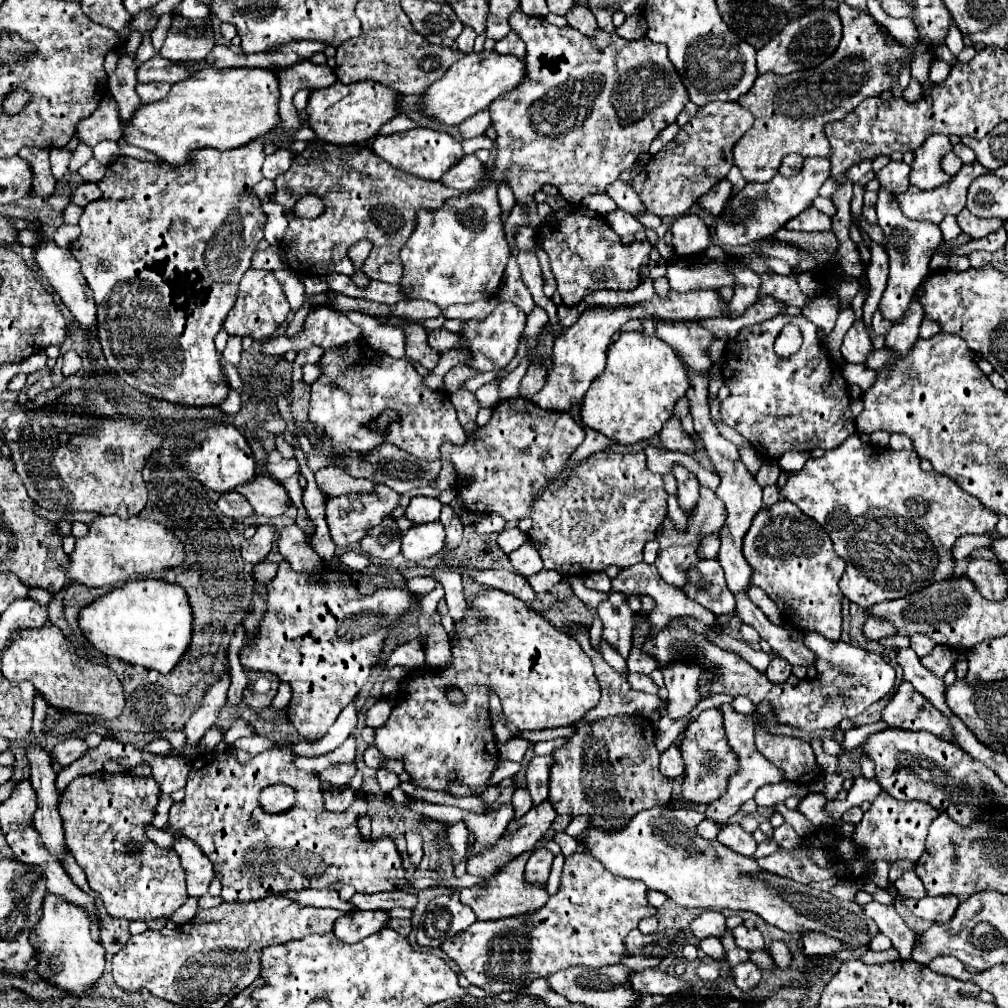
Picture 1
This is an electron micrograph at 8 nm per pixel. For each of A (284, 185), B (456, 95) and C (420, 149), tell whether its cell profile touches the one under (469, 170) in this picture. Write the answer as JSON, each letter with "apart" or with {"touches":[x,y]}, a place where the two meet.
{"A":{"touches":[447,185]},"B":"apart","C":{"touches":[451,167]}}

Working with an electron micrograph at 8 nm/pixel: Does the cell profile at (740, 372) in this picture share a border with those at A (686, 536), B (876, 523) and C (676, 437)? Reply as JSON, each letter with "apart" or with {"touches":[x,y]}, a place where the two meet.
{"A":"apart","B":{"touches":[841,443]},"C":"apart"}

